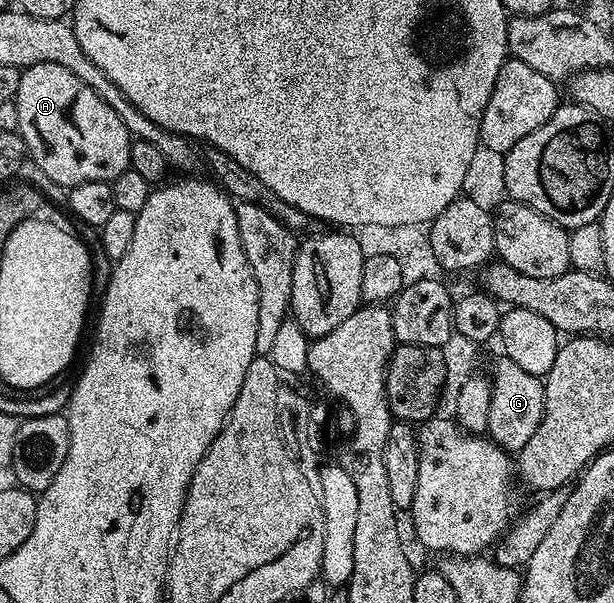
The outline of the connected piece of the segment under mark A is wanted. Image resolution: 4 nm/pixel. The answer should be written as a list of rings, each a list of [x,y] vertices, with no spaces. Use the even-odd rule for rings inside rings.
[[[39,63],[29,69],[21,70],[19,87],[16,95],[17,110],[19,111],[19,127],[17,132],[25,140],[28,156],[33,156],[35,164],[41,168],[41,173],[49,181],[57,185],[72,187],[88,181],[112,182],[122,171],[130,168],[129,147],[131,138],[127,127],[111,111],[111,107],[83,79],[71,75],[67,67],[59,67],[59,63]]]

